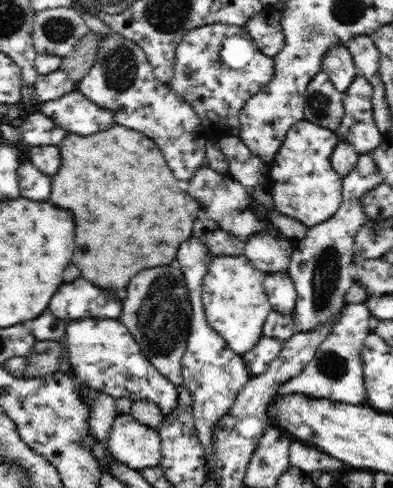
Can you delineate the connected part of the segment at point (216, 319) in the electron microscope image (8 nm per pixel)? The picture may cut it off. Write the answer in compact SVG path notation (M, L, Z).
M245 256L215 257L202 285L202 303L209 325L225 338L237 355L251 351L263 336L265 319L273 310L263 287L266 275L255 269Z

